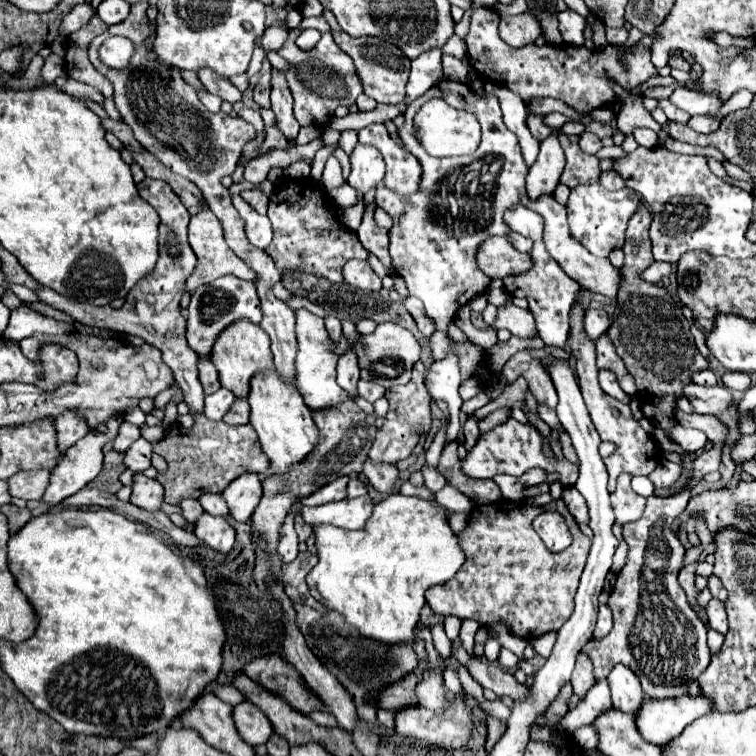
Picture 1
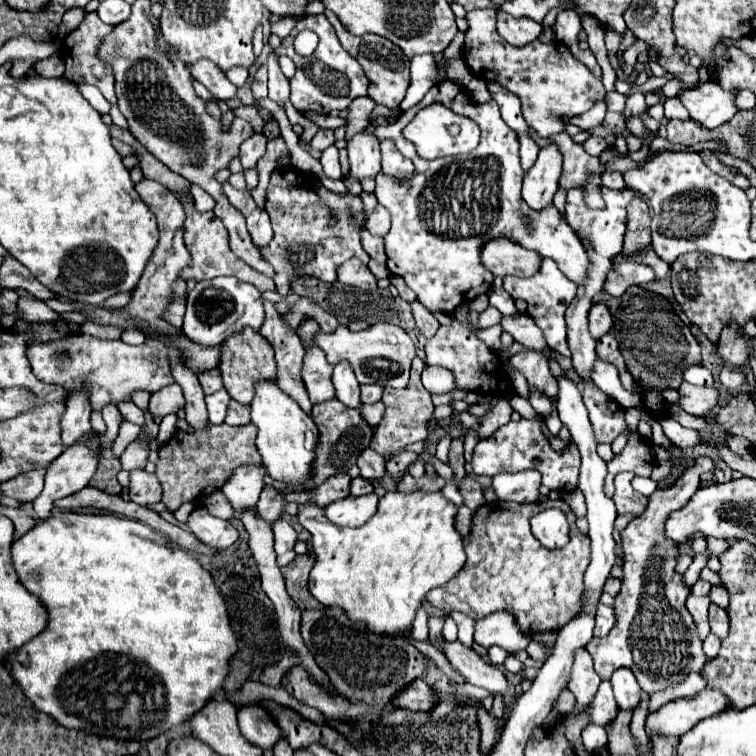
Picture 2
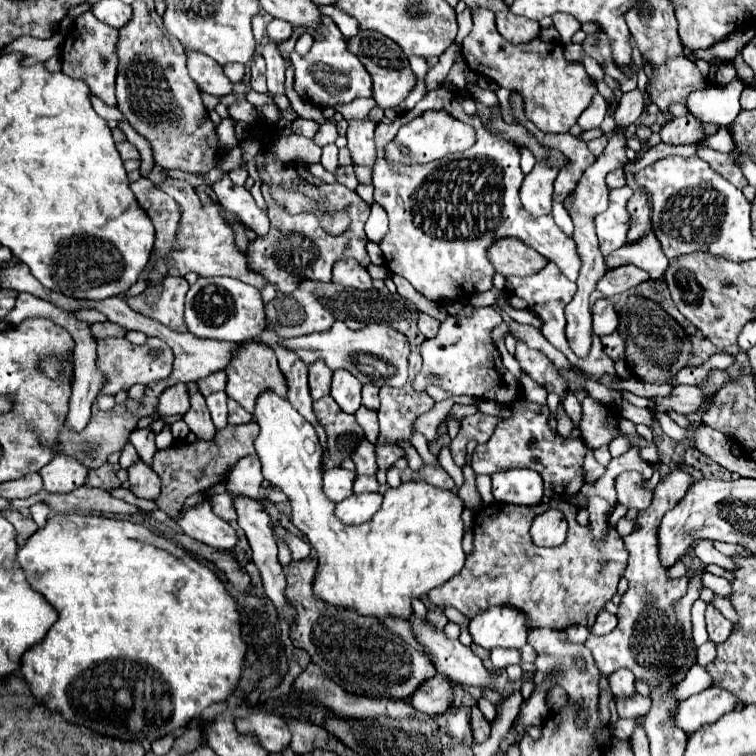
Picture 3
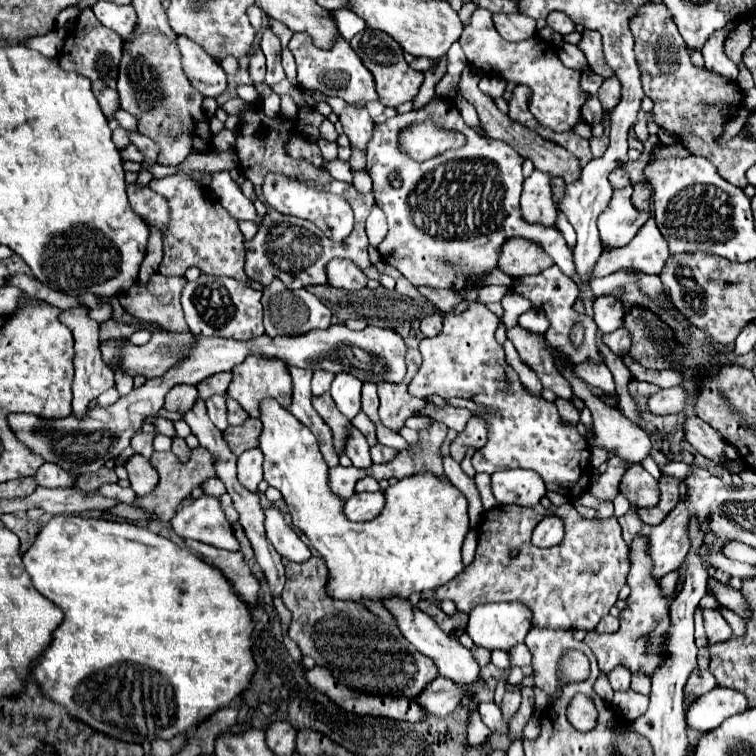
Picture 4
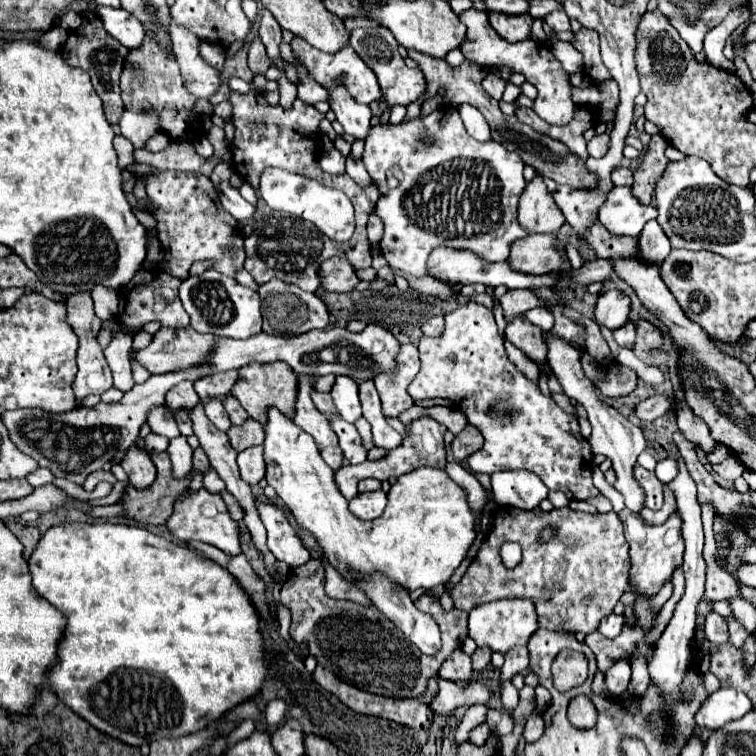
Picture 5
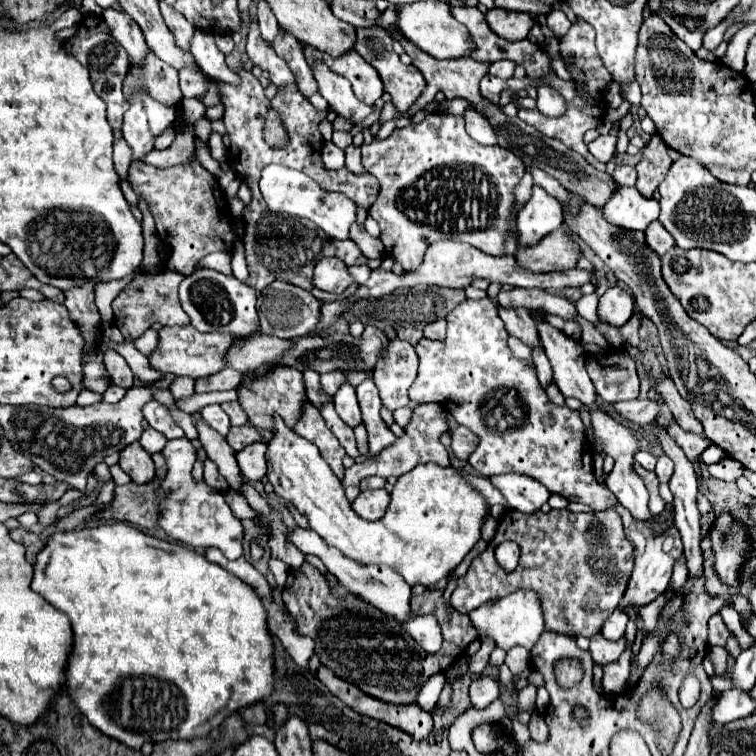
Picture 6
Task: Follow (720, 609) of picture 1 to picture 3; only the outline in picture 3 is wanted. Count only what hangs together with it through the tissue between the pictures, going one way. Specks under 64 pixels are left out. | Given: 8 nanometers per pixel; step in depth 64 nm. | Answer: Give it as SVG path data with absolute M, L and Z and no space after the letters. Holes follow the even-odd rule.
M708 604L708 608L706 608L706 630L708 630L710 640L716 644L724 642L730 636L732 628L734 628L732 622L728 622L712 604Z

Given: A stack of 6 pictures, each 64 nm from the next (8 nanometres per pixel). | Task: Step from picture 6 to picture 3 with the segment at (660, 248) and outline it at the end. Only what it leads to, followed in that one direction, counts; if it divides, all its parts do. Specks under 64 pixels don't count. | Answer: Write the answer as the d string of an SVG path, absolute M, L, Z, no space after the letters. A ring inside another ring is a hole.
M650 232L650 234L646 234L646 238L638 238L638 242L626 244L626 246L618 248L614 254L606 256L608 270L614 270L624 264L634 264L634 266L646 270L652 280L658 280L658 278L662 278L662 274L668 266L668 258L662 254L656 234Z

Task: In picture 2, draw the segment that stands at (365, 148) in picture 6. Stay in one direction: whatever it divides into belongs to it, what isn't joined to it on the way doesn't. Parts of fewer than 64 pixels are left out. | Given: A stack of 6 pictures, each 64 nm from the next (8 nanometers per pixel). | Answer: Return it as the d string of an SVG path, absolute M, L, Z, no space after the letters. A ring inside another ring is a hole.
M444 80L432 86L422 102L402 112L396 122L378 126L374 134L378 140L394 140L398 150L414 160L414 178L410 178L410 182L394 182L394 178L386 178L386 174L380 172L376 176L376 198L392 216L392 228L384 236L386 264L392 274L406 280L428 310L450 314L468 296L478 296L492 288L492 274L484 274L480 252L490 238L498 236L508 236L528 250L552 258L572 282L578 284L584 280L588 256L568 222L554 206L536 212L522 200L520 188L524 170L520 168L518 136L500 118L494 100L488 104L474 104L462 86ZM434 102L442 102L456 114L464 115L480 126L480 144L470 154L428 162L418 158L412 144L404 142L402 128L418 110Z

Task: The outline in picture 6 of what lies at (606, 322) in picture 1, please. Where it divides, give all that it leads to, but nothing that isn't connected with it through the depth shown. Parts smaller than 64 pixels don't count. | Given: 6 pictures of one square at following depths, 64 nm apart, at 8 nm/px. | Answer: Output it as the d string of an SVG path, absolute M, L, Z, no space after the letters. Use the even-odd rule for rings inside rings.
M620 286L606 290L598 300L598 316L612 326L624 326L632 314L634 298Z

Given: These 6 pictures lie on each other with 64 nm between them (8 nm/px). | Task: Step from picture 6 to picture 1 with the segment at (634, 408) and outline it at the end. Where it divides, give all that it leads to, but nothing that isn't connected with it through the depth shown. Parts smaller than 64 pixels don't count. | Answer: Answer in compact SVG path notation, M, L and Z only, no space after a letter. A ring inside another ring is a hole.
M690 384L690 386L686 386L686 390L682 394L684 394L684 398L690 400L696 414L720 414L732 406L730 390L720 384L712 386L712 388Z

